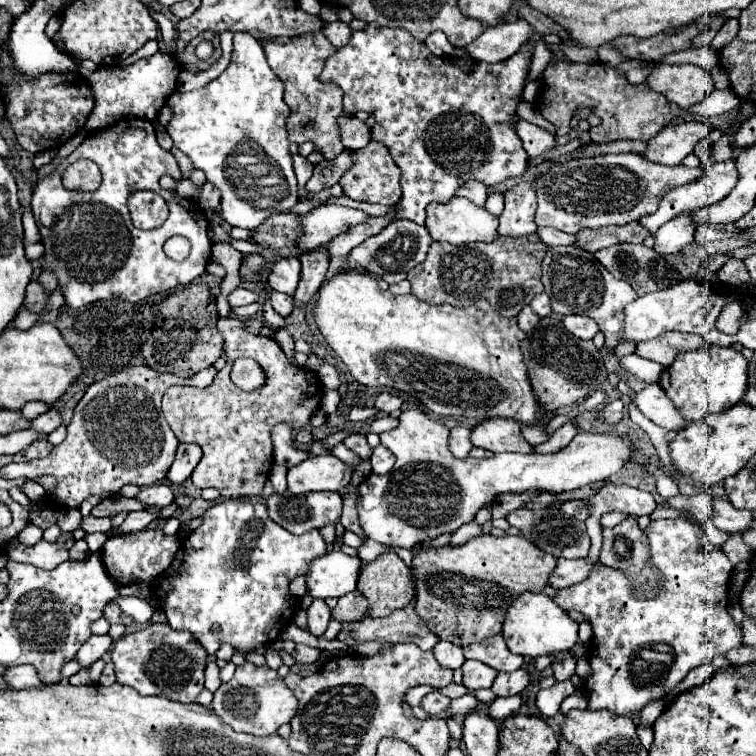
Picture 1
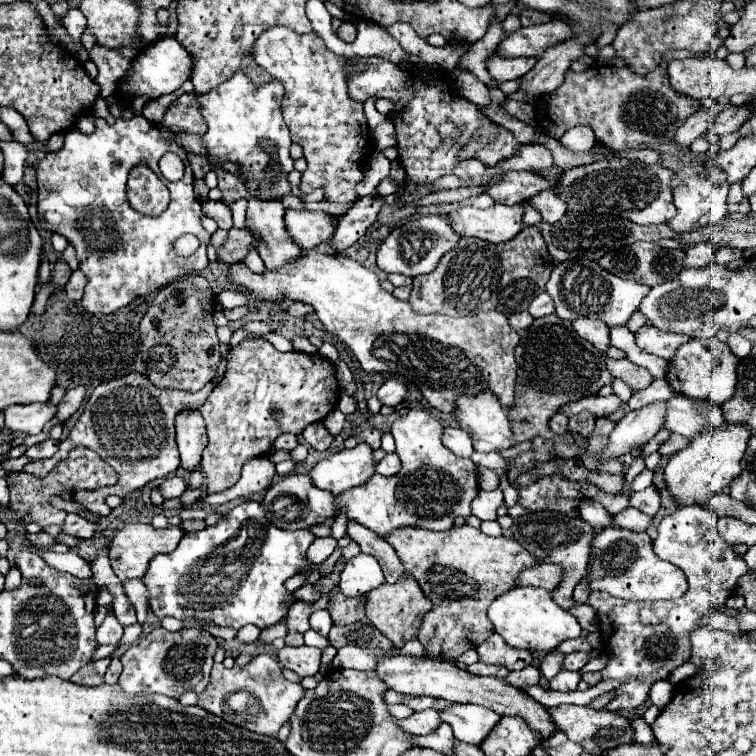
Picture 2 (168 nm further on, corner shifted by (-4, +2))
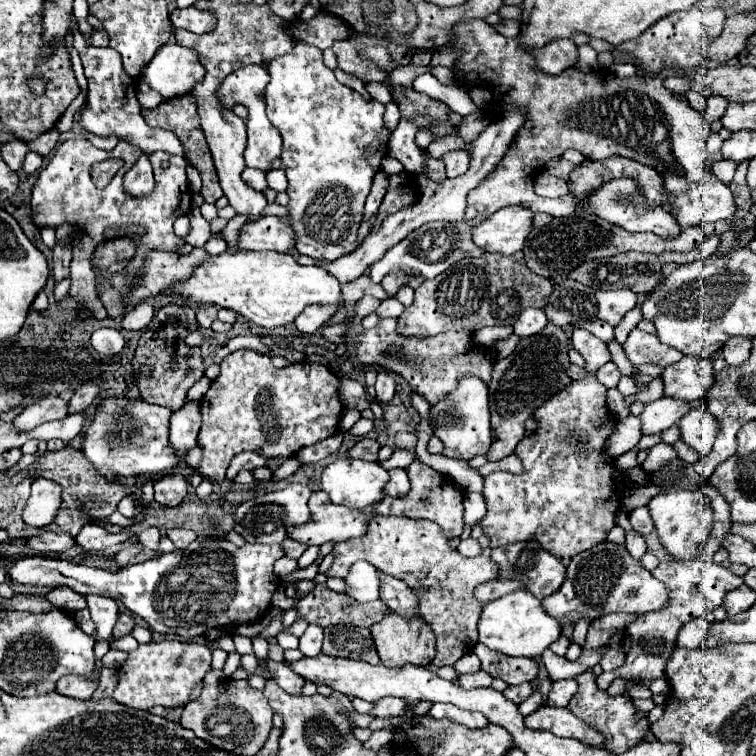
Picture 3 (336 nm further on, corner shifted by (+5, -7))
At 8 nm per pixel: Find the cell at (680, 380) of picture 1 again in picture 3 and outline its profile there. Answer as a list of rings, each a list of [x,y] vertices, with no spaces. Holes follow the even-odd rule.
[[[683,356],[679,362],[665,368],[661,378],[665,382],[667,396],[685,402],[697,402],[703,400],[711,384],[715,384],[713,362],[709,358]]]

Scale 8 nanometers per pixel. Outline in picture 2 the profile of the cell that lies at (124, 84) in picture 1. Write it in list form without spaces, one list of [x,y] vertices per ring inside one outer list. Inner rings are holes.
[[[162,37],[138,53],[138,57],[132,63],[132,69],[128,71],[128,77],[122,83],[122,91],[126,97],[132,99],[138,95],[150,95],[152,99],[156,99],[160,95],[180,89],[180,85],[186,79],[190,79],[190,71],[192,71],[192,59],[188,51],[178,43],[176,37]]]

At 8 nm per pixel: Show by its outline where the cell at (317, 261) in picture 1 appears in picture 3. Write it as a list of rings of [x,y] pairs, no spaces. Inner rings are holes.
[[[377,172],[375,178],[373,178],[373,186],[371,186],[371,192],[367,196],[367,202],[365,202],[365,212],[363,212],[363,220],[371,218],[377,214],[379,206],[381,206],[381,200],[385,196],[385,190],[387,190],[387,174],[385,172]]]

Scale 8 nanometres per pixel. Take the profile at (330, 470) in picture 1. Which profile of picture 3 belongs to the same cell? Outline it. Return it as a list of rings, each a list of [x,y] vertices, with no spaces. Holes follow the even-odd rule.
[[[355,458],[335,460],[321,474],[321,490],[329,494],[329,500],[349,508],[365,508],[379,502],[385,482],[387,470],[377,462]]]

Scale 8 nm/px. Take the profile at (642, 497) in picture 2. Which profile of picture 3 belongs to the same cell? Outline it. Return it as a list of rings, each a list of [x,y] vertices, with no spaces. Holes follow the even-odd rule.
[[[639,506],[639,508],[631,510],[631,512],[629,512],[629,522],[631,522],[633,530],[641,532],[643,536],[653,530],[653,520],[651,520],[651,516],[649,516],[649,508],[647,508],[647,506]]]

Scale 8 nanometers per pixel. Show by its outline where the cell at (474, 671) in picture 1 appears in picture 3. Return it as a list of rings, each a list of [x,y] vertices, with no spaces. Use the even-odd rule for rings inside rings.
[[[479,670],[479,672],[473,672],[473,674],[463,674],[463,676],[459,676],[459,684],[463,686],[463,688],[495,688],[495,690],[499,690],[499,692],[503,692],[505,688],[507,688],[507,684],[503,682],[503,680],[499,680],[499,678],[493,678],[493,676],[489,676],[487,672],[483,672],[483,670]]]

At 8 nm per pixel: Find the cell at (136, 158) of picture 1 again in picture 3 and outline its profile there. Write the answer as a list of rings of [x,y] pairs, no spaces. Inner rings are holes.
[[[77,134],[55,148],[51,160],[39,172],[35,186],[33,186],[33,196],[31,196],[33,222],[37,228],[59,228],[67,222],[67,224],[81,228],[81,232],[85,232],[91,240],[95,240],[97,246],[107,240],[105,230],[109,230],[109,228],[121,230],[123,236],[127,236],[131,240],[137,236],[135,256],[125,268],[121,268],[117,272],[109,272],[109,270],[99,270],[97,266],[93,266],[95,280],[99,286],[99,300],[109,318],[119,318],[125,314],[125,302],[123,302],[125,292],[131,288],[135,276],[141,272],[145,252],[167,250],[167,252],[179,254],[179,250],[185,246],[185,240],[175,236],[173,222],[175,222],[175,218],[185,216],[191,210],[191,190],[189,190],[189,182],[185,176],[187,160],[181,156],[167,156],[167,152],[153,152],[149,156],[149,160],[153,162],[155,190],[147,198],[131,198],[123,192],[123,174],[131,168],[131,164],[135,164],[135,160],[141,154],[143,152],[139,148],[135,148],[133,144],[129,144],[127,140],[119,140],[117,146],[107,152],[107,150],[95,148],[87,138]],[[107,158],[121,158],[123,166],[119,168],[119,172],[113,176],[113,180],[105,188],[97,188],[91,178],[91,166],[95,162],[101,162]],[[161,162],[169,162],[169,166],[163,168]],[[139,228],[143,228],[147,232],[137,234],[135,230],[139,230]]]

